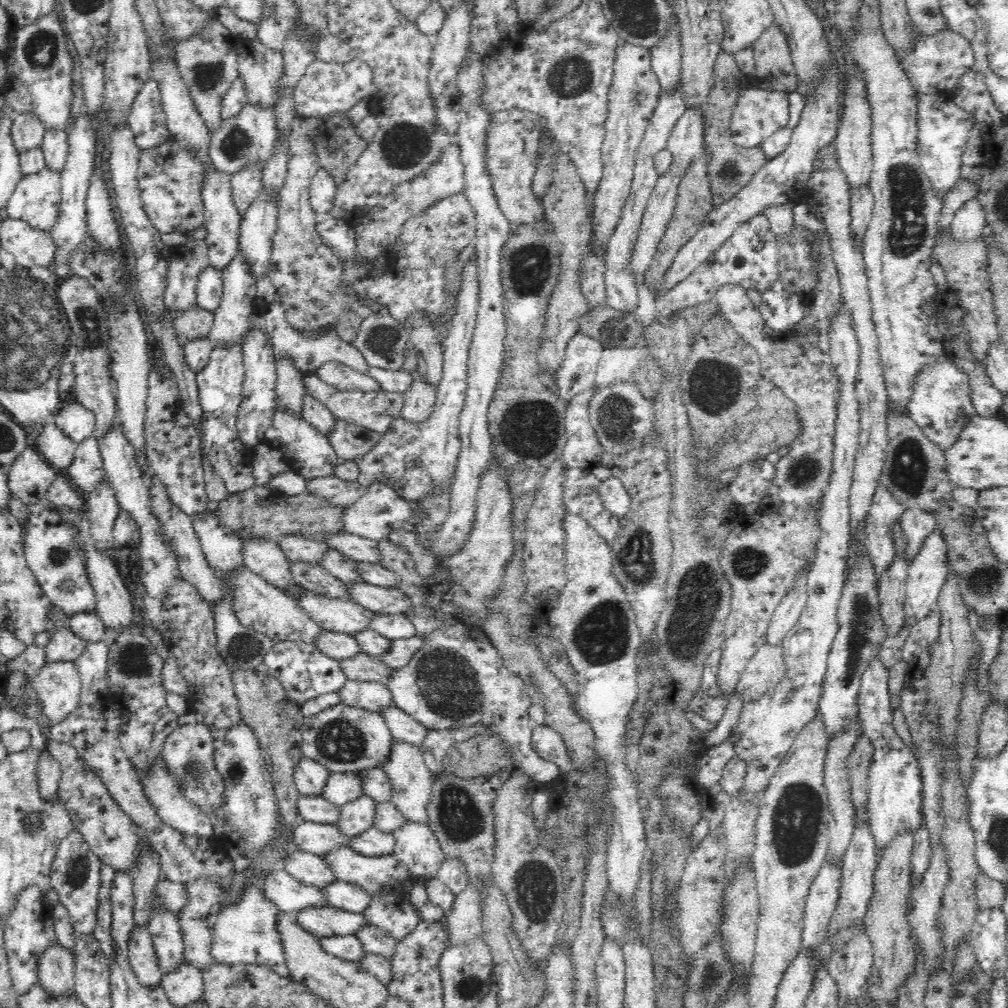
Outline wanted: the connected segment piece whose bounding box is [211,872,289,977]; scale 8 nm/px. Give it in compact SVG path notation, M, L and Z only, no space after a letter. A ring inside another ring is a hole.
M264 874L252 878L235 904L220 910L212 917L211 957L216 964L263 964L278 976L289 976L277 918L282 911L264 896Z

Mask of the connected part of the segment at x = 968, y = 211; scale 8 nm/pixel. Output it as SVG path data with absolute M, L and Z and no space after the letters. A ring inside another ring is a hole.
M977 198L970 199L958 212L950 226L950 233L954 239L975 239L982 237L983 231L987 227L984 210Z

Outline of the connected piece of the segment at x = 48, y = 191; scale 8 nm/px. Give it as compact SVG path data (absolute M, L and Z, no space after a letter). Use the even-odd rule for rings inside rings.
M47 167L38 175L23 176L8 200L4 216L49 231L58 220L61 190L61 173Z

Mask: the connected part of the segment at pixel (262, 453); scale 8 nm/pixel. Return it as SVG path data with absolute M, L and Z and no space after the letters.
M266 442L258 443L250 451L253 459L253 475L256 484L269 486L269 480L290 469L289 460L279 450L273 449Z

